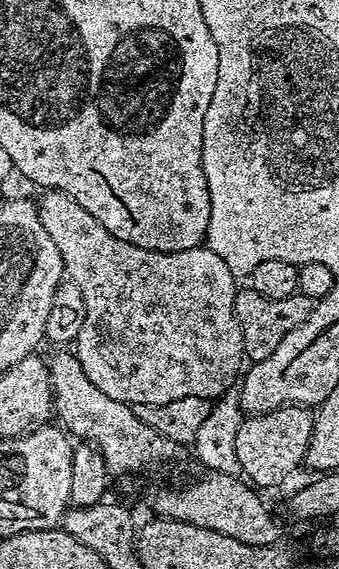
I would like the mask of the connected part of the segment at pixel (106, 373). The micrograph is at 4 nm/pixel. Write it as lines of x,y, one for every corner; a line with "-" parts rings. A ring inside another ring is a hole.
45,190
42,198
36,199
39,220
43,220
43,228
47,230
47,236
55,240
55,248
59,248
59,256
63,256
65,273
68,281
79,284
79,292
83,292
83,304
87,308
87,316
83,328
79,328
79,336
75,343
75,353
83,372
87,372
87,380
99,388
99,392
111,396
111,400
125,402
128,406
135,407
139,404
171,404
171,400
179,400
182,396
203,396
210,400
217,400
225,394
230,387
238,381
242,373
245,349
243,348
243,336
239,328
239,320
235,316
235,296
239,286
235,284
235,275
204,245
195,248
187,248
179,252
159,252
139,248
135,244
127,244
127,240
119,240
119,236
111,236
95,216
85,211
71,196
67,196
58,190

